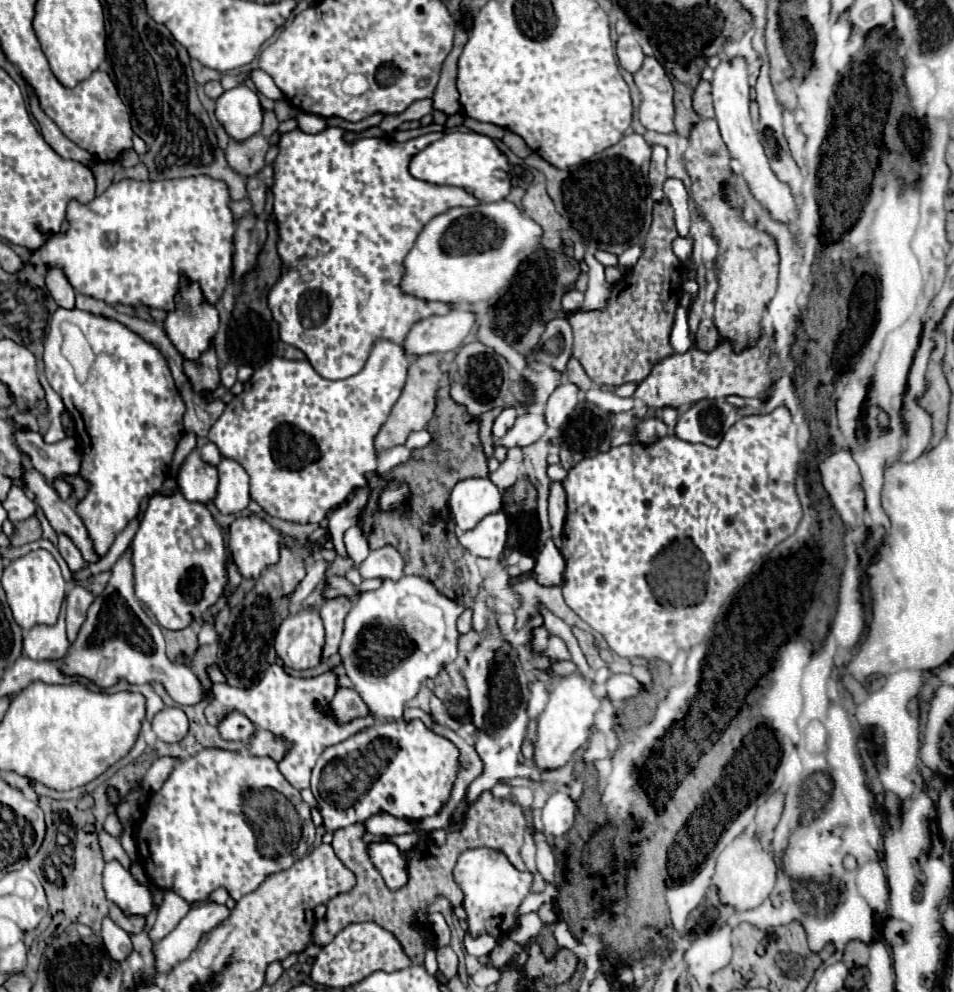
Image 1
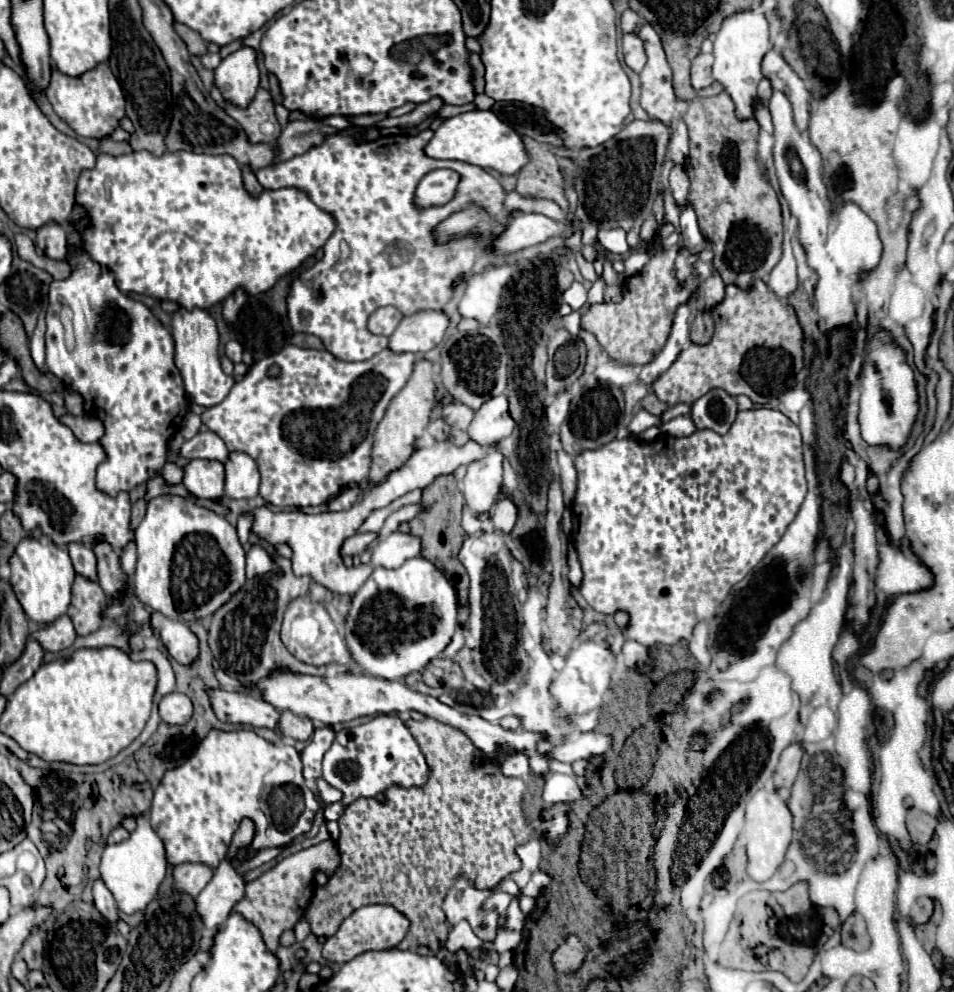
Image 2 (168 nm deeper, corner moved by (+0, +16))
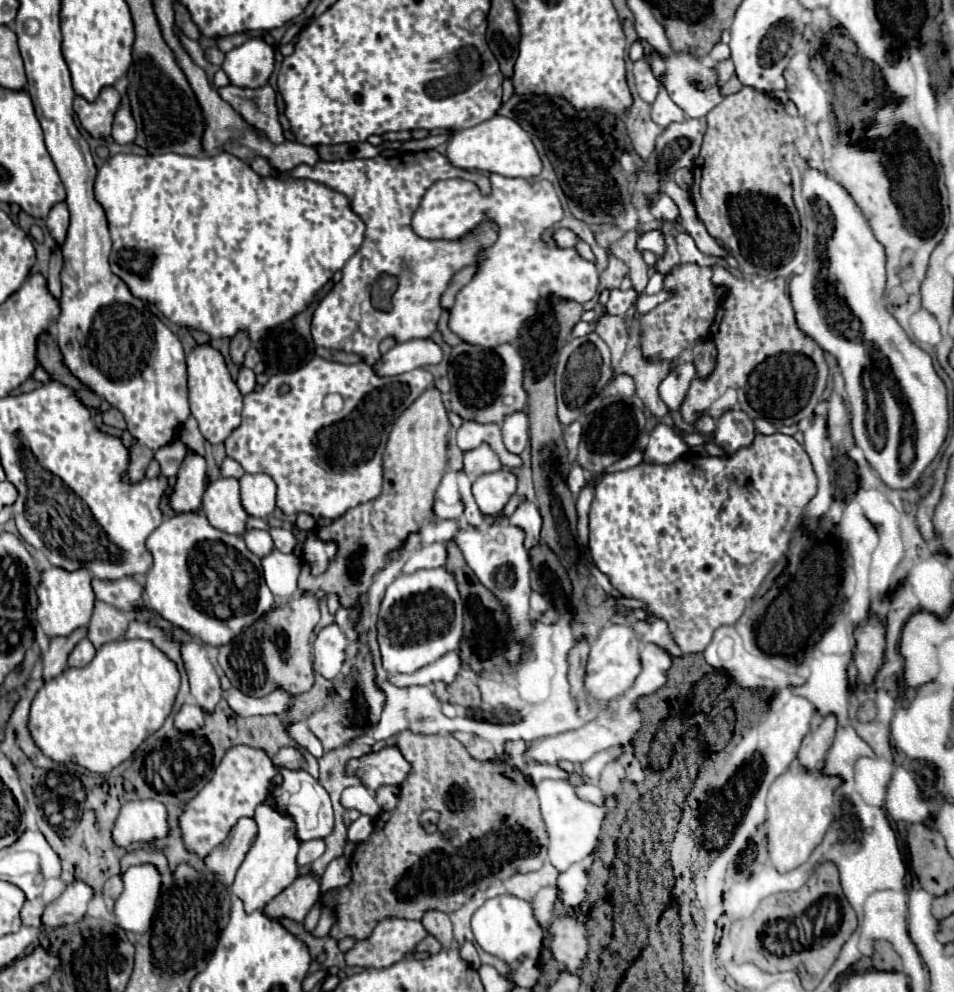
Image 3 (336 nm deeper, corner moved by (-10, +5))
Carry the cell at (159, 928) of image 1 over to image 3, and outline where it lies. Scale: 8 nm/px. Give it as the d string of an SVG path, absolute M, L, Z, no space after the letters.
M239 819L239 823L231 829L229 837L211 851L205 859L205 867L225 885L229 887L235 879L235 871L243 863L245 853L251 847L251 839L255 839L255 821Z

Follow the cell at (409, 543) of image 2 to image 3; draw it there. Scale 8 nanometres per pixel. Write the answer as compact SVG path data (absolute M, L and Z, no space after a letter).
M431 543L419 547L403 565L403 573L411 575L419 569L429 569L429 567L443 567L445 565L445 543Z

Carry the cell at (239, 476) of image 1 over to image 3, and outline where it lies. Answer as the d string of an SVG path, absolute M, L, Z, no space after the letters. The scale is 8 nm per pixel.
M245 473L239 479L241 503L253 517L269 517L275 509L275 483L265 473Z

